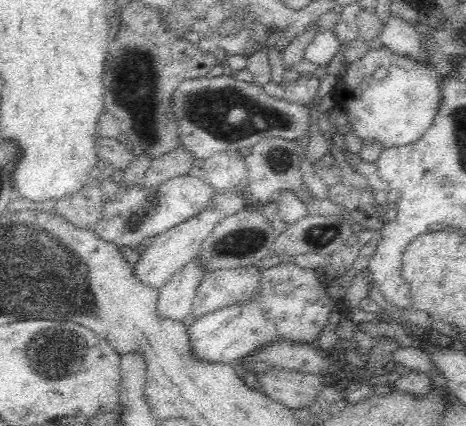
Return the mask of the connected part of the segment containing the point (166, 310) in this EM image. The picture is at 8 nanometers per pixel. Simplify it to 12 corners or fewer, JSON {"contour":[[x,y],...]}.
{"contour":[[190,261],[159,289],[156,312],[180,321],[190,315],[203,279]]}

